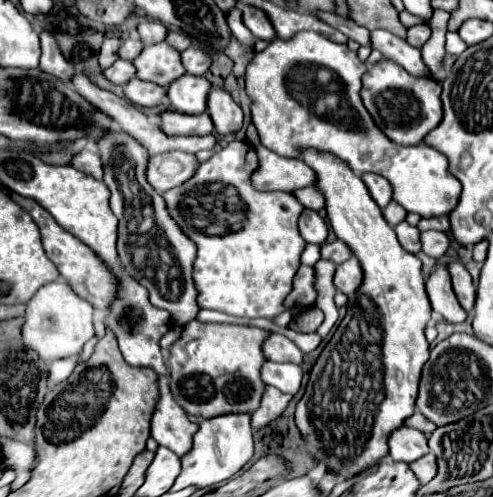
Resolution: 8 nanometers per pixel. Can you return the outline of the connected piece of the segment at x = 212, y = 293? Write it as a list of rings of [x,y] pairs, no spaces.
[[[231,142],[227,148],[215,152],[207,162],[199,164],[197,174],[189,182],[167,190],[163,194],[169,216],[181,226],[197,246],[193,264],[193,282],[197,286],[199,308],[221,310],[241,318],[269,318],[275,320],[285,312],[285,296],[293,288],[293,276],[299,268],[299,256],[305,240],[297,230],[297,218],[303,206],[287,192],[259,192],[251,186],[251,172],[257,168],[255,148],[247,142]]]

